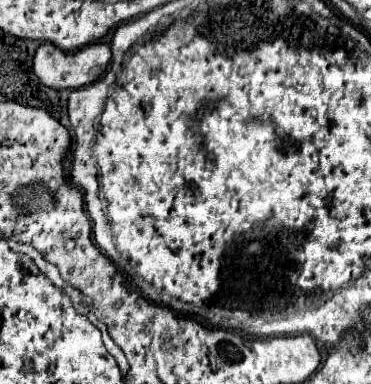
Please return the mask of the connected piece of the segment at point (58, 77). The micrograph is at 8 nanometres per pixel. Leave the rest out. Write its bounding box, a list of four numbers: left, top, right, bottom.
[34,42,112,90]

